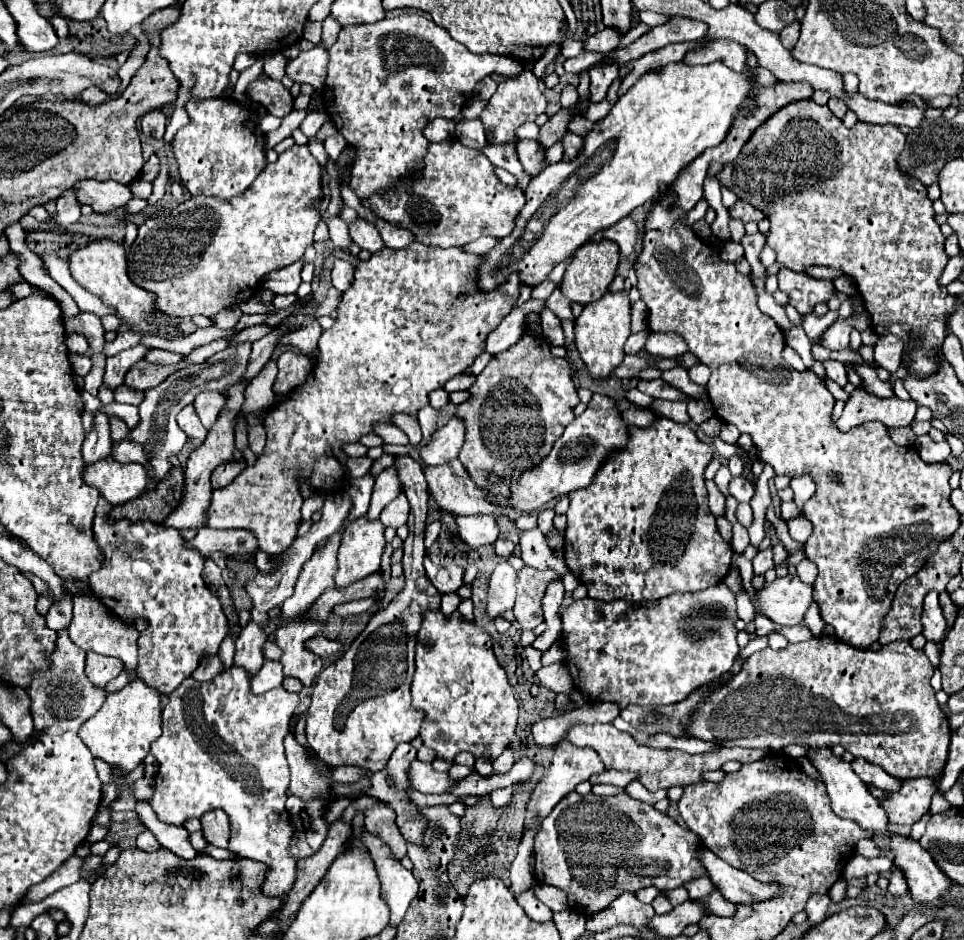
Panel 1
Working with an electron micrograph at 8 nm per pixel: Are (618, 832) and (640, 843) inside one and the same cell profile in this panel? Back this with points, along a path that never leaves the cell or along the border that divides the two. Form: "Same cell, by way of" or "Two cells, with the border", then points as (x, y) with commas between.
Same cell, by way of (628, 844)

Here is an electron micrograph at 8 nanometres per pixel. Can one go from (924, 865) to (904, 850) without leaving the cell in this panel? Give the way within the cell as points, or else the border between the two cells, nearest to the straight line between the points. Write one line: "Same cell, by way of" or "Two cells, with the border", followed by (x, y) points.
Same cell, by way of (916, 855)

